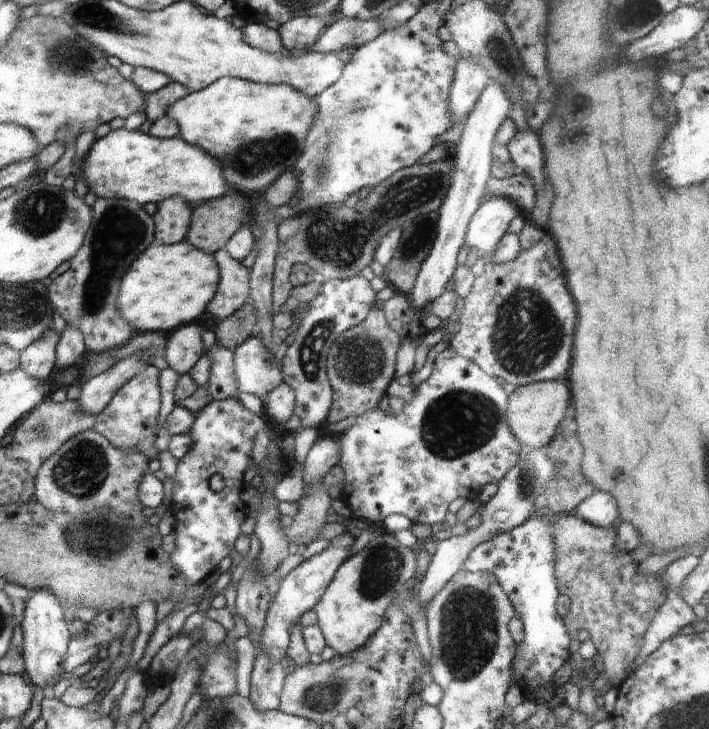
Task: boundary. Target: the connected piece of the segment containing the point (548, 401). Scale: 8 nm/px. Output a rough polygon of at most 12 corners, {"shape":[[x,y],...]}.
{"shape":[[562,380],[510,393],[510,432],[530,450],[547,446],[564,419]]}

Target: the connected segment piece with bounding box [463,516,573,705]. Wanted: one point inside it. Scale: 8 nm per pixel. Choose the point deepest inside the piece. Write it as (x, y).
(522, 559)

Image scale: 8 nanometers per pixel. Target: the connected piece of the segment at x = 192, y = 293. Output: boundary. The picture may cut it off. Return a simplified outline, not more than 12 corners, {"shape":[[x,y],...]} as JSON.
{"shape":[[154,242],[116,306],[134,330],[169,335],[218,290],[213,254]]}

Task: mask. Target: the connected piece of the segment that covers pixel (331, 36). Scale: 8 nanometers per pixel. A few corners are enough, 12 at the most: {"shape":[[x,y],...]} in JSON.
{"shape":[[378,18],[328,21],[308,51],[336,53],[374,40]]}

